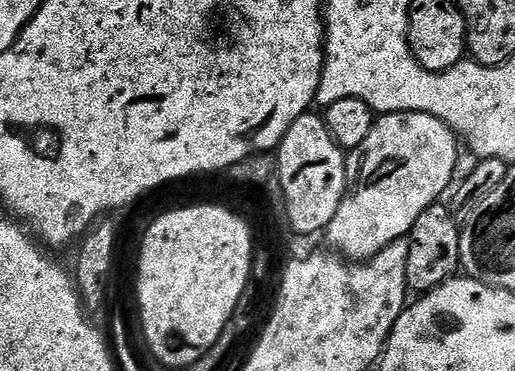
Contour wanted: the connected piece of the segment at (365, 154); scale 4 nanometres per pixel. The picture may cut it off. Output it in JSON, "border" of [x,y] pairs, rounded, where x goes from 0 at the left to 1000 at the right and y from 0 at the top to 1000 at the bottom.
{"border":[[[748,302],[732,310],[711,383],[674,412],[674,507],[656,571],[633,617],[633,636],[647,658],[639,660],[678,704],[705,706],[750,674],[757,652],[786,644],[804,598],[812,598],[812,577],[849,547],[870,504],[880,504],[878,472],[893,431],[891,396],[887,358],[878,342],[835,307]]]}

